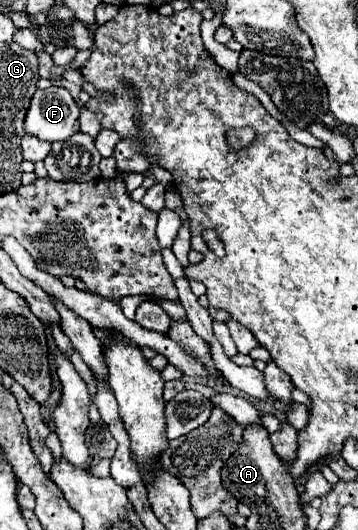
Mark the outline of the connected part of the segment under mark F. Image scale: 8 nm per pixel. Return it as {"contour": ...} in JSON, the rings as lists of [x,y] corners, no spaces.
{"contour":[[[64,87],[38,89],[24,125],[40,141],[64,141],[80,131],[80,107]]]}

